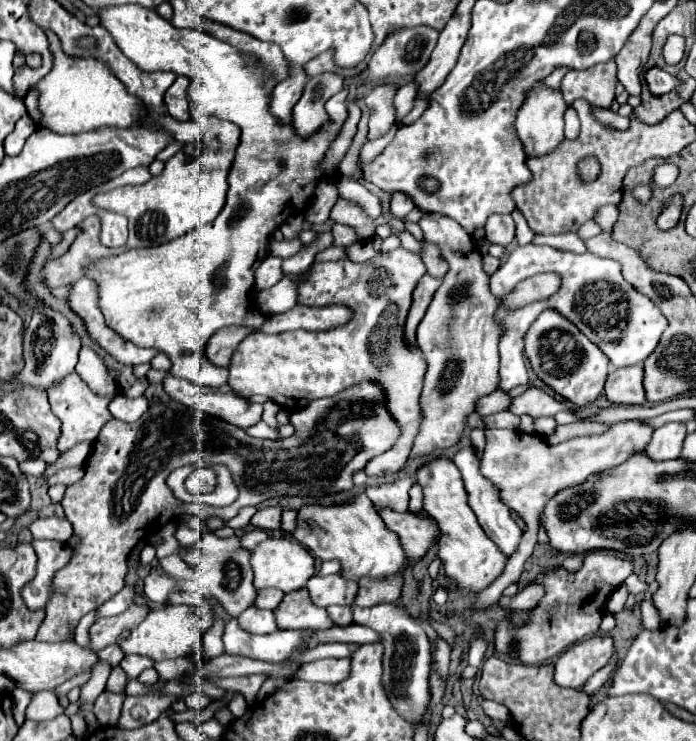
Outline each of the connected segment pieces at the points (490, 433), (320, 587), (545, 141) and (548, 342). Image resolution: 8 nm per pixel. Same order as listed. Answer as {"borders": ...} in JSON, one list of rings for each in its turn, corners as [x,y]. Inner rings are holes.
{"borders":[[[[636,420],[616,422],[608,432],[600,436],[570,438],[558,446],[548,446],[544,438],[528,436],[518,430],[486,430],[486,448],[482,454],[480,470],[492,484],[500,488],[502,502],[518,516],[524,518],[526,528],[516,551],[507,559],[502,576],[496,578],[486,590],[482,590],[474,610],[484,610],[490,604],[498,602],[498,598],[502,596],[502,590],[519,581],[524,564],[533,554],[537,544],[538,514],[544,510],[546,502],[554,498],[554,494],[558,494],[558,490],[580,486],[582,482],[586,482],[588,476],[600,474],[604,470],[610,470],[626,462],[626,458],[646,448],[646,444],[650,442],[650,436],[652,436],[652,428]]],[[[314,574],[306,584],[310,598],[316,606],[328,608],[332,604],[338,606],[354,606],[354,596],[358,590],[356,582],[348,582],[348,578],[342,578],[342,574],[328,574],[320,576]]],[[[538,82],[530,94],[526,94],[526,102],[520,106],[518,116],[516,116],[516,132],[522,140],[526,156],[542,156],[552,152],[560,140],[564,140],[564,112],[568,104],[562,98],[560,90],[548,88],[544,82]]],[[[546,310],[530,326],[524,342],[526,342],[526,356],[532,364],[532,370],[556,394],[564,396],[576,406],[592,404],[602,394],[610,370],[610,360],[574,324],[570,324],[570,320],[558,316],[554,310]]]]}

